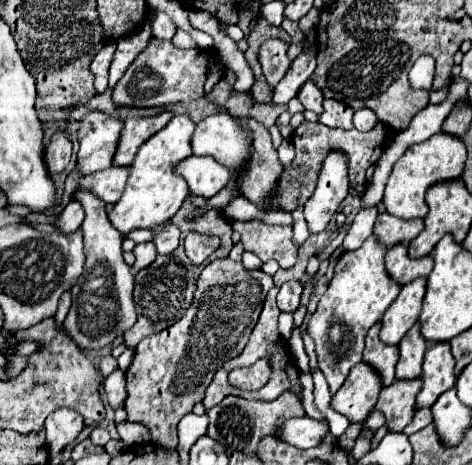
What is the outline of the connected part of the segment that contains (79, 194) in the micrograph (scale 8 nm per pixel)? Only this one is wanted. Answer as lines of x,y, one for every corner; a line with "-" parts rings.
81,189
75,191
75,199
85,209
85,221
81,225
81,233
85,239
85,269
77,283
71,289
73,305
65,319
65,331
81,349
103,349
113,345
117,337
129,331
137,321
137,311
133,303
133,269
123,261
123,237
117,231
105,211
103,199
99,199
93,191

